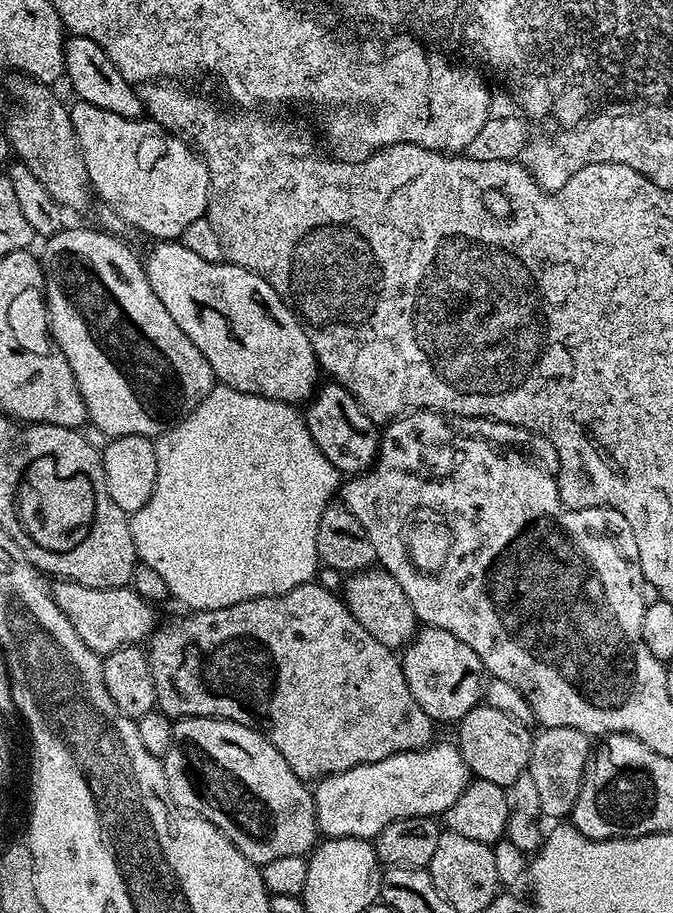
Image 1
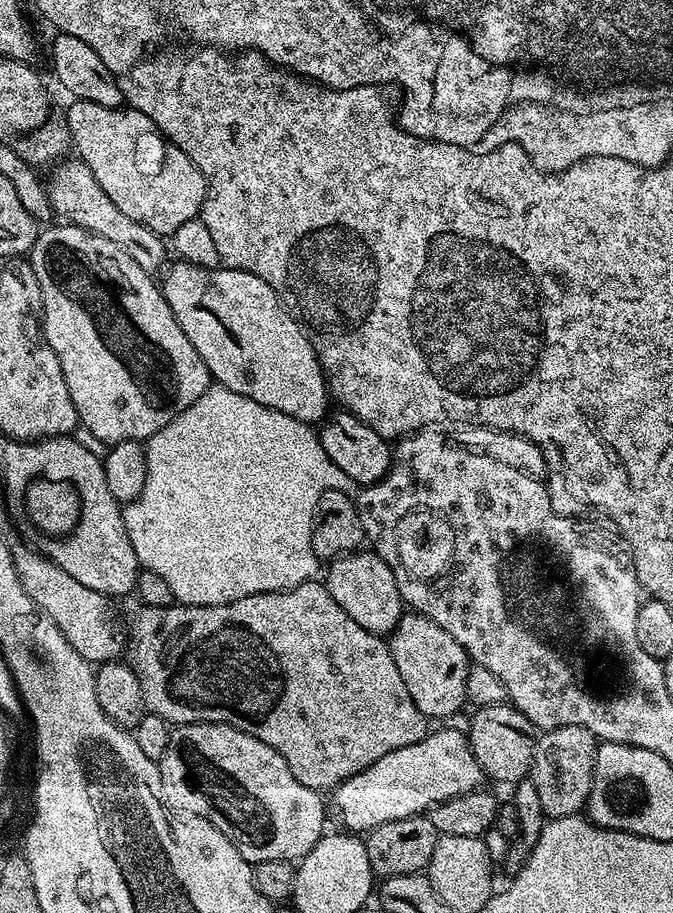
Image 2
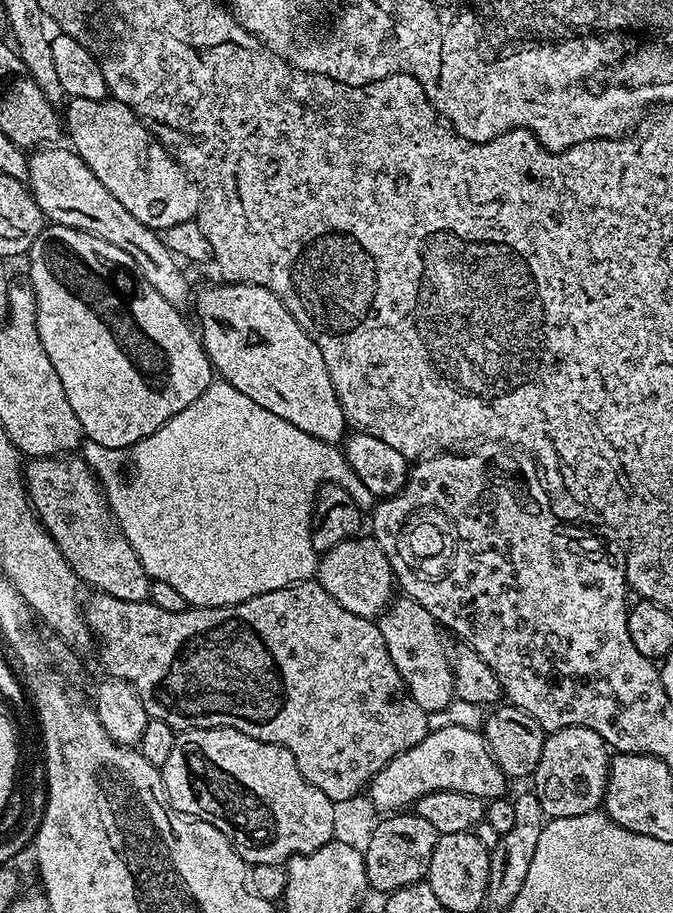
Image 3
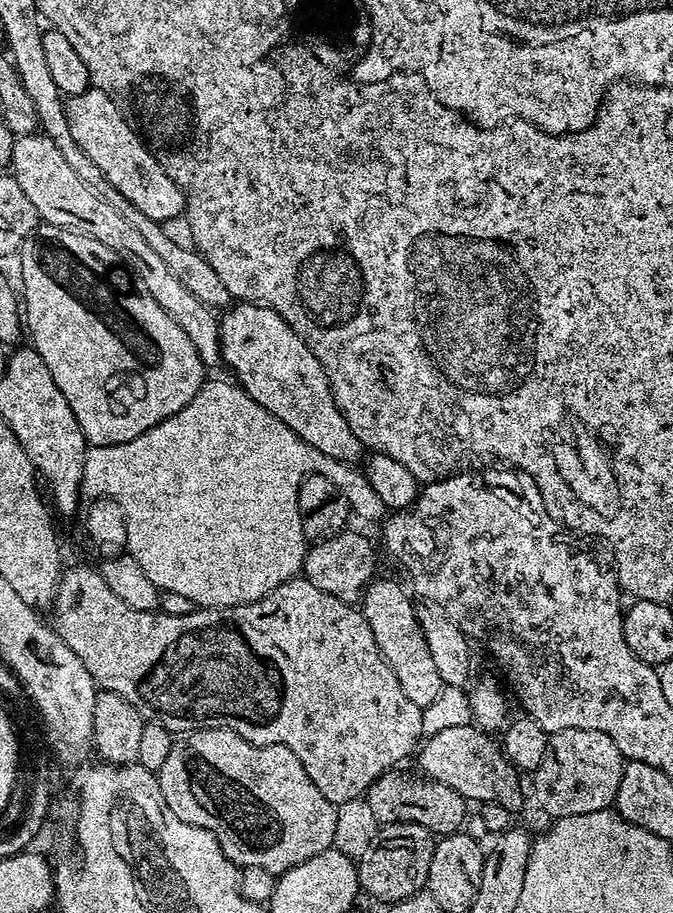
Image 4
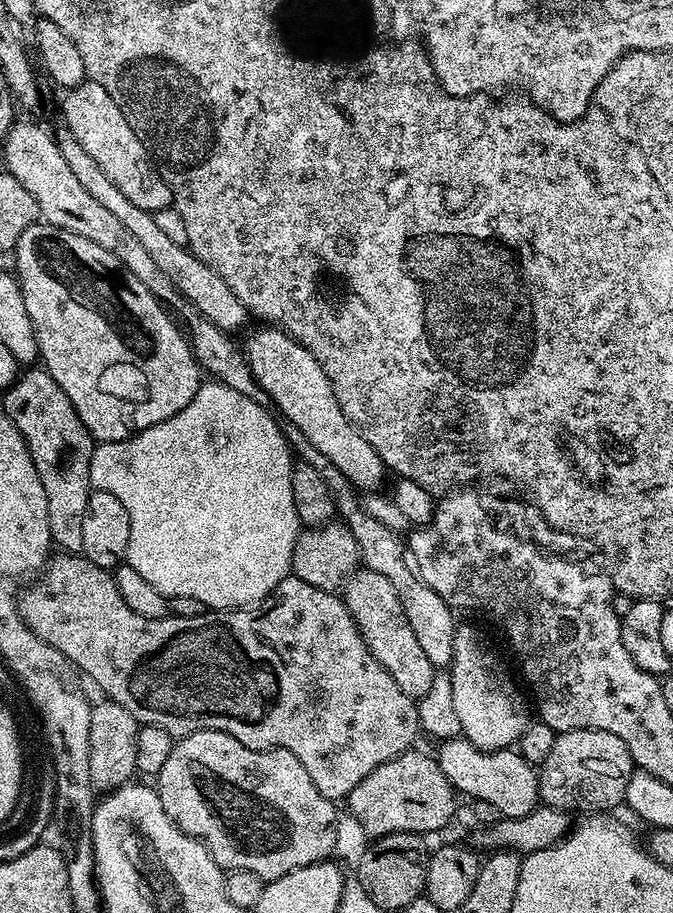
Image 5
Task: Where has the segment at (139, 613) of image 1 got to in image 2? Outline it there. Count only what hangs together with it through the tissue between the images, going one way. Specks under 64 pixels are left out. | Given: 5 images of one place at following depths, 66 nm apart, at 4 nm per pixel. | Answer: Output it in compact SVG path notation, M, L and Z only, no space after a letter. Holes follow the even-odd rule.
M28 546L23 547L13 551L12 565L16 568L26 594L30 594L38 607L56 623L58 630L62 630L66 642L70 642L70 646L74 646L74 650L78 650L78 654L82 654L82 658L86 658L89 664L99 666L115 661L119 657L116 655L125 651L126 636L120 633L120 624L112 609L113 601L70 578L62 566L48 560L41 552Z

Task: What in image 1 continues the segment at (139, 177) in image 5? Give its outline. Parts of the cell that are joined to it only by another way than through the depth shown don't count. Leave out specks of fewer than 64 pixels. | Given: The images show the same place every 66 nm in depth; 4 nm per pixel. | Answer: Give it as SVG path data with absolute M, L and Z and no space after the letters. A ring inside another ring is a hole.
M76 100L71 105L72 125L86 162L88 182L93 193L105 200L107 211L118 214L129 229L137 228L156 242L172 242L196 219L202 219L208 211L208 198L212 190L210 174L204 160L179 136L167 132L151 118L131 120L122 118L102 106L94 106L85 100Z

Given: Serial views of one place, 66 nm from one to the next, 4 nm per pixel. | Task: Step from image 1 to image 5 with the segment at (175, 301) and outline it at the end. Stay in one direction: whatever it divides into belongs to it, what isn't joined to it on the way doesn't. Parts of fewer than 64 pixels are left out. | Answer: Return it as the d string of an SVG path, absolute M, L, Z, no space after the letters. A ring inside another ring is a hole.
M260 327L264 328L258 329L248 341L243 342L242 353L267 399L272 399L280 407L279 415L302 430L310 446L325 456L355 489L364 488L365 493L383 489L386 469L378 450L374 450L374 446L370 446L370 442L366 442L366 438L362 438L360 431L346 418L330 378L326 378L326 370L322 370L314 354L310 354L306 346L299 344L283 328Z

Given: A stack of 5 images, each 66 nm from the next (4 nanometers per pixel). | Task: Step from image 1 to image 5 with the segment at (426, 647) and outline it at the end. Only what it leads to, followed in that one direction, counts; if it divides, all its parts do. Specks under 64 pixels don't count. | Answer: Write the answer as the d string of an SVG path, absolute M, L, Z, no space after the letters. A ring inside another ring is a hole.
M364 566L353 572L350 579L344 583L342 599L350 610L370 654L374 654L374 658L382 662L382 666L391 674L394 682L402 686L406 695L413 698L424 696L430 690L438 668L426 658L421 643L415 638L407 621L406 611L399 600L398 591L394 588L394 582Z

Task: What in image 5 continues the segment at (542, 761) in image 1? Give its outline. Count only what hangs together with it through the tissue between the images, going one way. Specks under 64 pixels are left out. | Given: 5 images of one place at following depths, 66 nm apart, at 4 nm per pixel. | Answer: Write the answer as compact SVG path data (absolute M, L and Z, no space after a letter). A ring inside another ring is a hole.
M575 728L569 732L561 732L556 737L546 762L539 765L540 799L547 807L560 808L569 814L608 814L612 808L624 804L626 782L630 782L634 771L632 755L626 750L626 742L618 738L618 734L610 734L593 728Z

